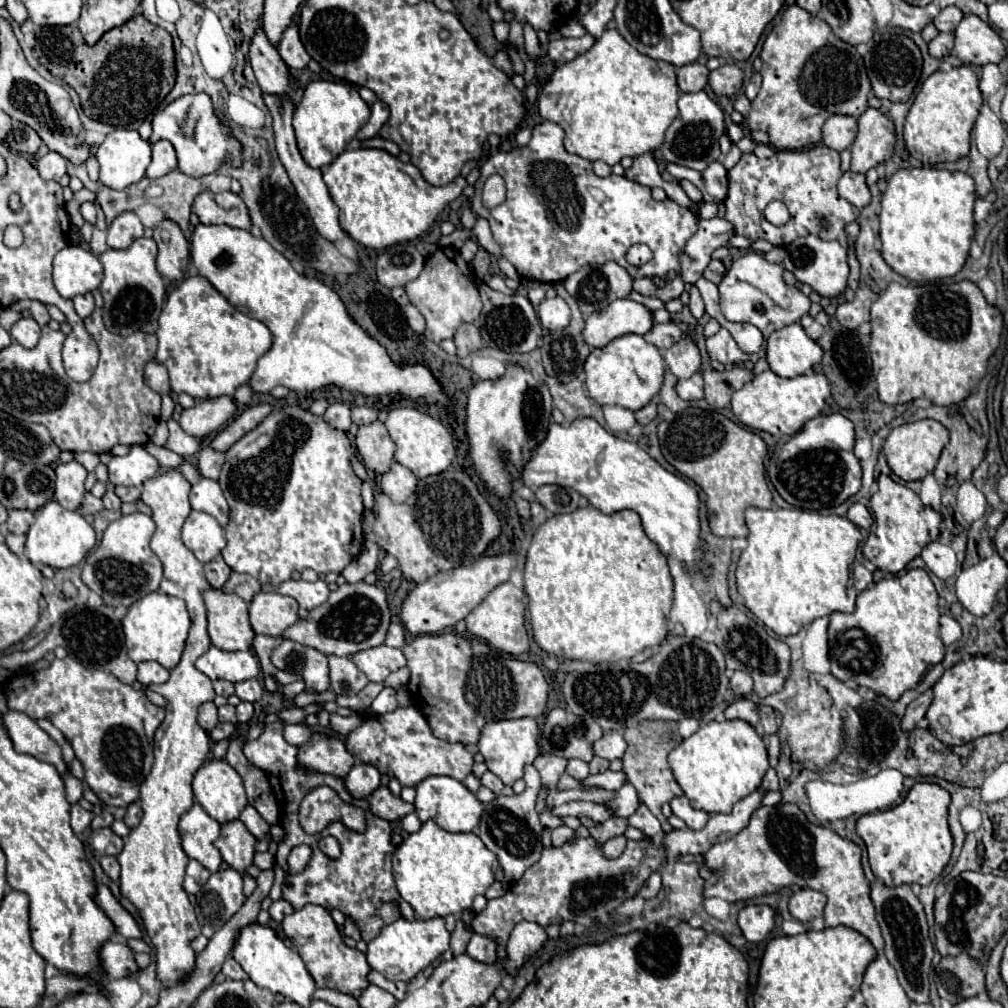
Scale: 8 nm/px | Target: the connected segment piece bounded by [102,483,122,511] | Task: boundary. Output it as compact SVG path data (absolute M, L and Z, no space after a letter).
M108 483L108 489L106 489L106 495L102 497L102 501L104 501L104 507L106 507L106 509L112 509L112 511L118 511L120 505L122 505L122 501L116 497L114 487L112 487L110 483Z

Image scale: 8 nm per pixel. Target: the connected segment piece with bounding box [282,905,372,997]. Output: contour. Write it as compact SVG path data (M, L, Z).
M304 905L302 909L284 917L282 929L284 929L286 937L292 941L292 945L298 949L302 961L306 963L306 969L310 971L310 975L314 977L318 987L328 987L328 989L334 989L340 993L360 997L360 993L370 985L368 973L372 969L366 961L366 955L358 949L344 945L338 925L334 923L328 909L324 909L320 905Z

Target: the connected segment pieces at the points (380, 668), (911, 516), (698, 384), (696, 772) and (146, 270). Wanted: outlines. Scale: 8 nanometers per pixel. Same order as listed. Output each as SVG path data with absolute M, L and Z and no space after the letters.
M378 645L372 649L358 651L352 659L354 659L356 667L370 681L376 681L376 683L384 683L392 671L406 665L406 657L402 655L402 651L388 647L388 645Z
M888 475L878 477L878 491L870 497L868 509L874 517L874 523L862 547L862 555L882 571L900 573L914 557L920 555L924 545L938 539L942 521L940 513L930 507L924 507L924 503L914 491L900 483L894 483Z
M694 373L690 379L678 381L676 391L678 391L678 395L680 395L684 401L702 399L702 397L704 397L704 381L702 381L702 375L700 375L700 373Z
M742 719L702 723L700 729L684 739L668 755L678 785L694 809L706 813L730 813L734 803L756 791L768 771L768 753L762 737Z
M152 237L136 239L128 249L108 249L100 255L100 263L104 267L104 279L100 283L100 291L104 297L102 319L108 331L126 337L134 331L140 331L142 325L158 319L164 307L166 283L158 273L154 259L156 241Z

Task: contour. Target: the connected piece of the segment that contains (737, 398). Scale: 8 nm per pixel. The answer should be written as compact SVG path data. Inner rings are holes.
M770 369L756 375L742 389L732 395L732 413L740 423L750 429L766 431L774 437L796 433L808 419L816 417L830 395L830 383L822 373L804 373L794 379L784 379L772 373Z

